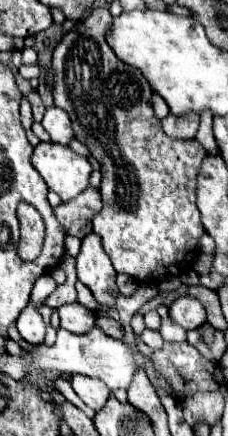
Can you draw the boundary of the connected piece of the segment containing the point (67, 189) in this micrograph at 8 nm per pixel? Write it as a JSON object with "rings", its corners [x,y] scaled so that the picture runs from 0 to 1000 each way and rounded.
{"rings":[[[180,326],[154,335],[136,372],[206,417],[215,436],[259,445],[276,463],[329,454],[390,427],[408,385],[373,358],[329,353],[303,335]]]}

